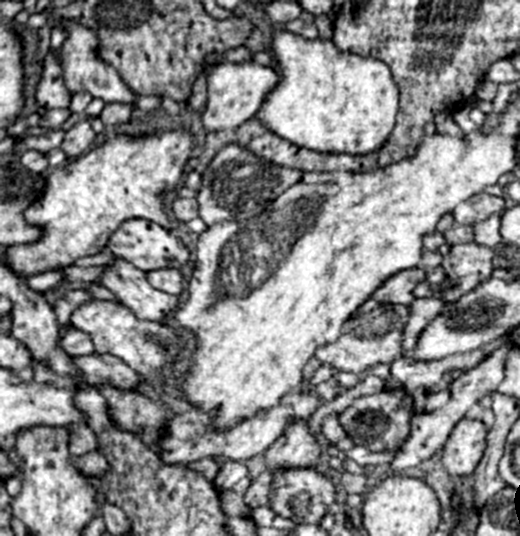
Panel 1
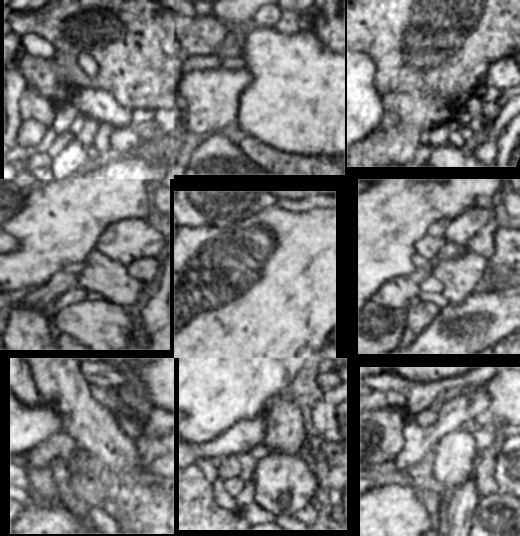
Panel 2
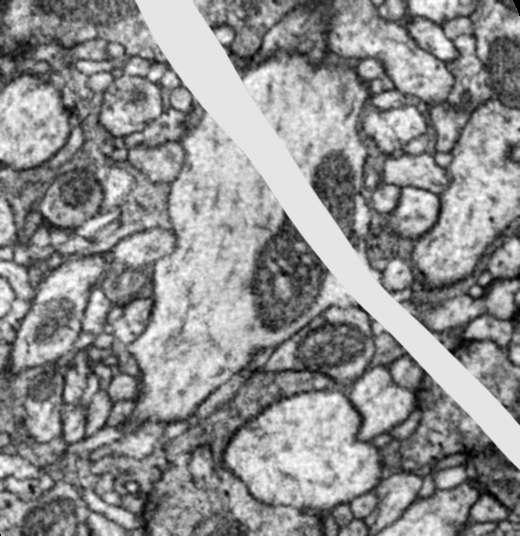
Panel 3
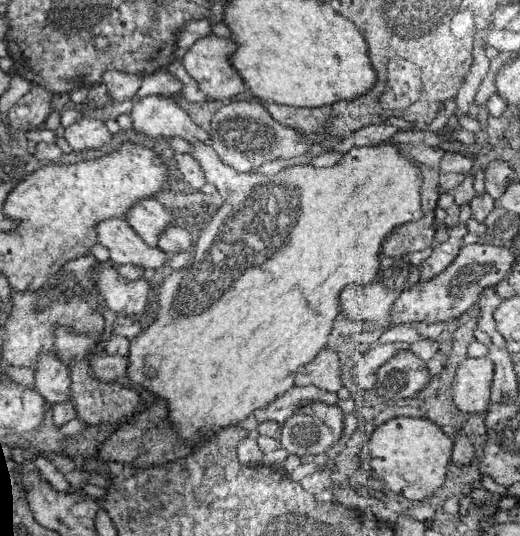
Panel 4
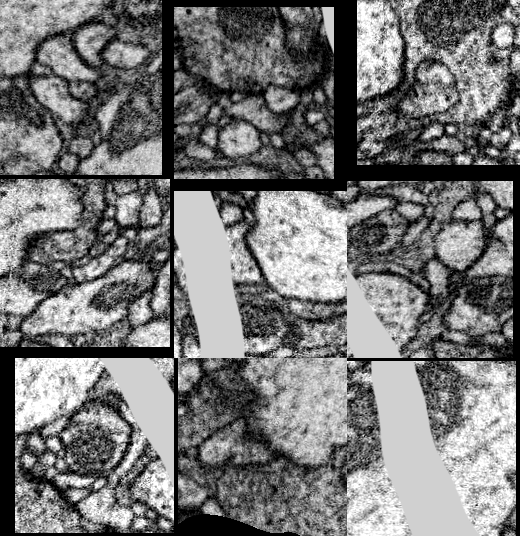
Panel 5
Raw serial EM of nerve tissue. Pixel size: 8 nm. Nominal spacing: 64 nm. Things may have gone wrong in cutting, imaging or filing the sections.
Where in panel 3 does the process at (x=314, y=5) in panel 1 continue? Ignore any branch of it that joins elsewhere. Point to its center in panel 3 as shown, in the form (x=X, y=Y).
(x=351, y=535)

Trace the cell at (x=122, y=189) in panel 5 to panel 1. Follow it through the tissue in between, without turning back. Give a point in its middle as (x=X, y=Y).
(x=432, y=242)

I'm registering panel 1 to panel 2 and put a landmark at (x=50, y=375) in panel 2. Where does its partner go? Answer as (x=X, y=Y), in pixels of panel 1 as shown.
(x=48, y=366)

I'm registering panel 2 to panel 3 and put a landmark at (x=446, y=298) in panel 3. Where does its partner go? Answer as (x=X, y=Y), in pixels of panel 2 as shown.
(x=137, y=162)

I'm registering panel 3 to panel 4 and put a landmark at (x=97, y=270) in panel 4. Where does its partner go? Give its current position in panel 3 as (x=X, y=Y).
(x=438, y=140)

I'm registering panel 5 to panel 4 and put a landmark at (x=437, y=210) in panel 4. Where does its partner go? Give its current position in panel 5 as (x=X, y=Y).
(x=102, y=221)

